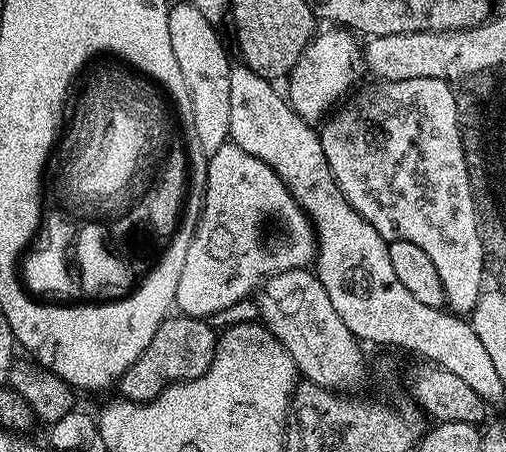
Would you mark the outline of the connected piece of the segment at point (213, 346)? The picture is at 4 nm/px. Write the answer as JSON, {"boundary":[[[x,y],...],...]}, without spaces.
{"boundary":[[[177,312],[164,318],[151,336],[151,344],[143,348],[139,360],[123,372],[119,380],[120,397],[131,402],[149,402],[166,390],[172,382],[189,382],[192,378],[203,376],[217,349],[218,331],[213,329],[203,318],[188,318]]]}

